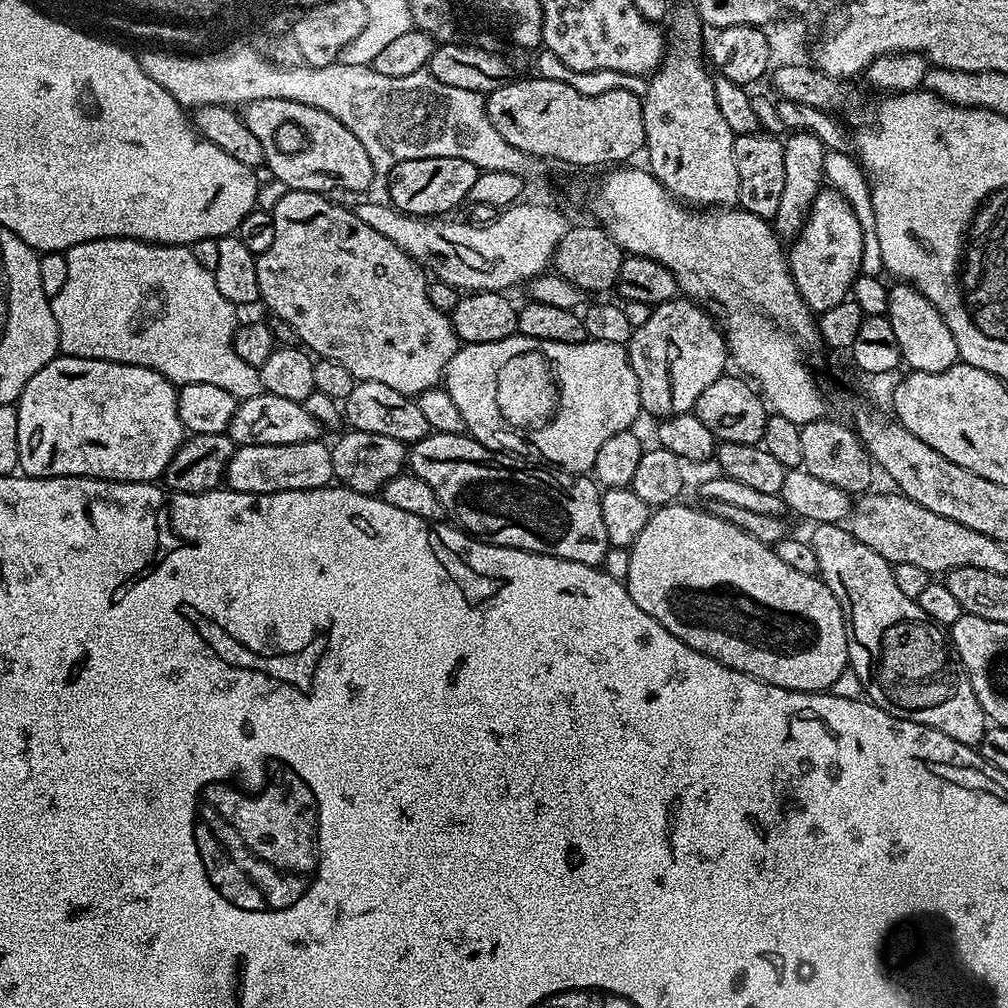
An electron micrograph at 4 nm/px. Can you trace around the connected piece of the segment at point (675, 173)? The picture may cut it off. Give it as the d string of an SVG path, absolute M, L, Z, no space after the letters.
M695 7L671 9L666 20L664 62L651 73L642 92L642 127L644 148L648 152L647 167L656 181L685 205L732 206L738 201L738 170L734 170L732 145L734 133L730 126L726 126L722 110L718 110L714 80L708 77L709 69L706 67L706 40L700 37L703 32L706 32L706 28Z

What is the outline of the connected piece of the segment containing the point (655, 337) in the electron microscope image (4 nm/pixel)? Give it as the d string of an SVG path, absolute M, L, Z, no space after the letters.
M677 298L665 304L655 305L650 314L650 319L643 326L632 329L632 337L627 345L628 361L634 370L634 378L638 378L640 391L640 407L645 413L667 418L677 416L683 412L692 412L698 402L698 394L718 382L718 378L725 375L729 367L728 341L725 340L723 331L715 319L695 300Z

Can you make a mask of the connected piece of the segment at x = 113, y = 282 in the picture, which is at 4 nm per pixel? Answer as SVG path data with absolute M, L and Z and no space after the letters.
M102 238L82 242L68 249L64 257L68 267L66 286L51 297L63 355L146 366L177 386L206 382L226 390L226 394L236 397L237 401L262 391L259 368L250 366L250 362L242 362L232 346L238 327L237 305L218 294L214 273L198 266L191 247L145 244L130 238Z

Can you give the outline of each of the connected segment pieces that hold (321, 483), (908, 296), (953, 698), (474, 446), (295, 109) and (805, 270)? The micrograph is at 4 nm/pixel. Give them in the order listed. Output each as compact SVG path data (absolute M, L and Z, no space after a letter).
M317 438L307 440L301 444L279 444L278 446L258 446L257 444L241 444L237 447L236 453L230 458L230 466L226 477L226 484L231 491L241 492L242 494L274 494L275 492L285 492L286 490L310 490L311 488L327 488L333 483L334 477L332 474L332 449L326 443L323 444L323 439Z
M903 282L891 285L888 293L886 313L894 334L898 337L898 350L901 361L914 372L941 372L954 366L960 360L958 346L954 346L954 334L932 305L918 289Z
M843 523L818 524L811 530L810 543L818 558L818 575L826 586L830 586L830 594L838 598L844 611L844 622L848 626L848 662L854 674L862 678L864 696L882 710L903 720L930 726L954 738L954 742L979 745L986 717L945 629L935 624L916 600L902 594L901 588L894 583L892 565L888 560L882 558L882 554L874 554L870 546L858 542Z
M433 431L411 445L406 456L412 475L422 478L422 482L426 482L426 486L438 494L438 502L442 502L447 519L463 531L503 548L557 556L570 562L582 562L591 568L603 565L610 545L606 538L606 526L602 522L602 492L595 479L557 470L540 462L531 464L524 459L528 458L494 452L467 434Z
M262 98L258 102L243 105L242 115L246 126L250 126L254 138L262 145L264 163L274 170L277 181L288 190L298 192L318 192L332 194L335 188L345 188L348 192L364 192L372 184L374 173L372 159L366 154L366 146L338 122L326 110L318 110L314 106L306 106L302 102L290 102L282 98Z
M831 186L821 188L814 198L812 208L800 235L791 241L792 252L787 253L788 268L798 286L798 294L819 314L838 306L838 302L849 299L852 283L861 275L862 242L866 229L860 225L850 202Z

